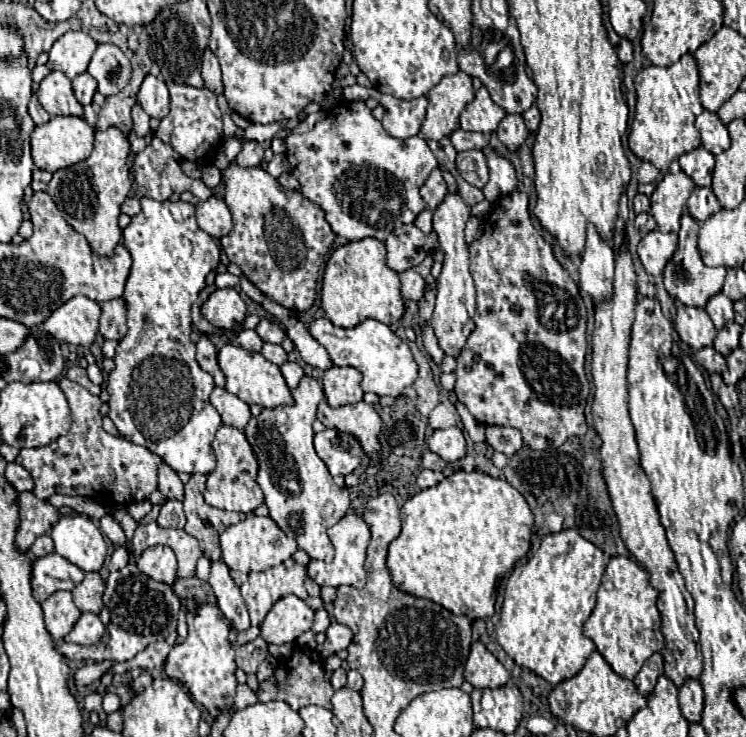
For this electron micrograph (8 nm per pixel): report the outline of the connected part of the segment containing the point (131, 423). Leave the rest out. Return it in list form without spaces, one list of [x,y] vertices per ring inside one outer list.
[[[147,196],[141,198],[141,212],[133,216],[131,224],[123,230],[123,244],[133,258],[133,266],[123,292],[129,332],[117,344],[115,368],[109,374],[109,418],[123,438],[159,454],[163,462],[171,466],[177,474],[209,474],[215,468],[211,442],[217,428],[221,426],[221,416],[209,404],[209,396],[215,384],[211,374],[199,368],[195,360],[195,344],[189,336],[191,306],[197,300],[199,292],[205,288],[205,276],[219,262],[219,244],[197,226],[193,204],[181,200],[157,202]]]

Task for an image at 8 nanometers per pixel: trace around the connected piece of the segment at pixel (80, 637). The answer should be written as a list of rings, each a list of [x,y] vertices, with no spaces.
[[[81,614],[73,630],[65,636],[65,640],[81,644],[81,646],[89,646],[101,640],[103,634],[105,634],[105,626],[97,614]]]

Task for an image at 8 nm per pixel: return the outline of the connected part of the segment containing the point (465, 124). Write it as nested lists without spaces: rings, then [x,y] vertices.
[[[485,88],[477,90],[475,100],[465,106],[465,110],[459,116],[459,126],[461,130],[471,130],[471,132],[481,132],[481,134],[493,134],[499,126],[499,122],[505,118],[505,110],[497,106],[489,92]]]

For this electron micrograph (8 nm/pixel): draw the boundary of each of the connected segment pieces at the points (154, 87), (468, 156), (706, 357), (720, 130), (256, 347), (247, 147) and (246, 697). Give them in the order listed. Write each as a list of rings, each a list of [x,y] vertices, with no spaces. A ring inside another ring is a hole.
[[[147,74],[139,92],[137,102],[143,106],[143,110],[153,118],[165,118],[169,114],[169,90],[165,82],[157,76]]]
[[[481,150],[459,152],[457,154],[457,170],[475,188],[483,188],[489,180],[487,160],[485,160],[485,154]]]
[[[711,346],[701,348],[701,350],[695,354],[695,358],[697,358],[697,362],[699,362],[707,372],[717,372],[717,374],[721,374],[721,372],[725,372],[725,368],[727,368],[725,358],[723,358],[715,348],[711,348]]]
[[[705,110],[701,116],[697,116],[695,126],[701,134],[701,142],[703,142],[701,146],[705,150],[713,152],[713,156],[717,156],[729,148],[729,132],[717,114]]]
[[[243,330],[243,332],[237,336],[237,340],[239,340],[239,344],[241,344],[245,350],[249,350],[249,352],[259,352],[261,346],[263,346],[263,340],[261,340],[261,336],[259,336],[255,330]]]
[[[249,140],[249,142],[243,142],[243,150],[237,154],[235,162],[243,168],[253,168],[253,166],[259,166],[263,160],[263,148],[259,146],[259,142],[255,140]]]
[[[239,684],[235,696],[235,710],[243,710],[245,706],[251,706],[255,702],[257,702],[257,694],[247,684]]]

